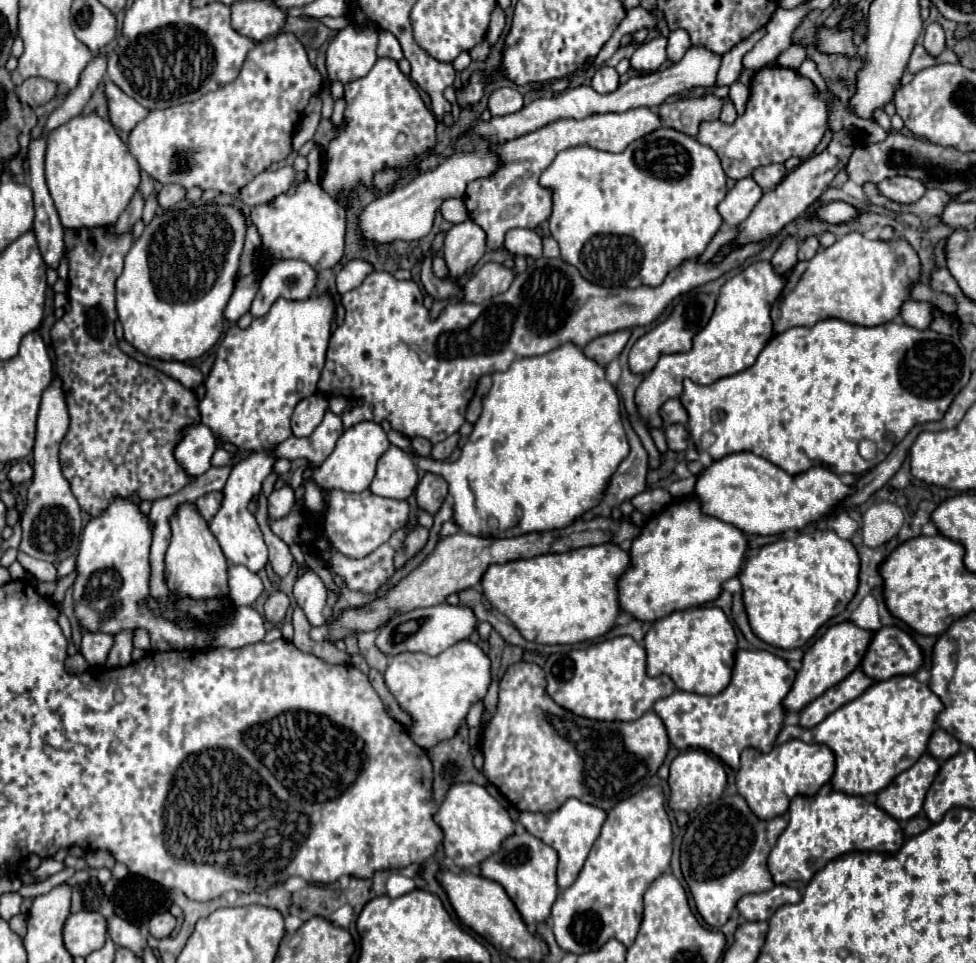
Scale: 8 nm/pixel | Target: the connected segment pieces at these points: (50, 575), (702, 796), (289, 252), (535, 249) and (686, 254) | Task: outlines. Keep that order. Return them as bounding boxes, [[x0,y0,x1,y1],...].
[[18,551,56,581],[668,749,726,813],[252,181,346,271],[504,229,542,259],[540,127,726,287]]

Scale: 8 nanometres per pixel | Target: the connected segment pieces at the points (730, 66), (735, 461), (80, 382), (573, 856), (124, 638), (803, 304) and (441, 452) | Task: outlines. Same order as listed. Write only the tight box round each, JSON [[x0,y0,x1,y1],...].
[[716,27,766,85],[694,451,852,535],[50,227,200,517],[520,799,606,889],[106,631,132,669],[772,233,920,333],[430,433,460,461]]

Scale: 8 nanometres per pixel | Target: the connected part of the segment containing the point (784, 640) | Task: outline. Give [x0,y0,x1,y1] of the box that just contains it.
[738,529,860,649]

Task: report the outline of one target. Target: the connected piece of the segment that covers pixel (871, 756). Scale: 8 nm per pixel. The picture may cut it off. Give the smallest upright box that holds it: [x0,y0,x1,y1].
[782,675,944,795]

